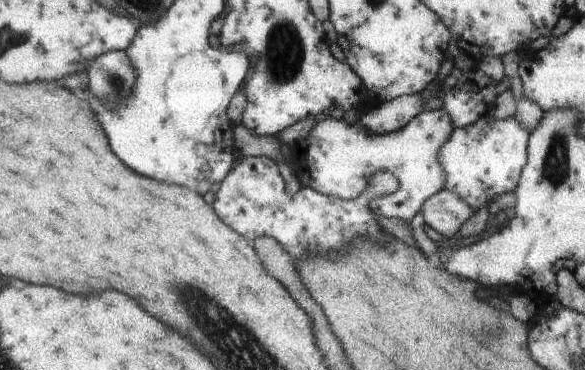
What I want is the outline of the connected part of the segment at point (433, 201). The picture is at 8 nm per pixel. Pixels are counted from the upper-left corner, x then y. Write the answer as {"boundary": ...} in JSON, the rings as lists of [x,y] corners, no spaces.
{"boundary":[[[444,188],[429,197],[421,207],[425,224],[451,238],[473,215],[473,209],[456,194]]]}

